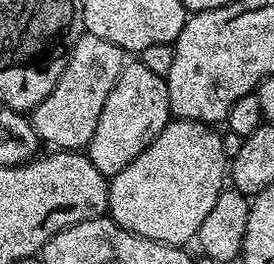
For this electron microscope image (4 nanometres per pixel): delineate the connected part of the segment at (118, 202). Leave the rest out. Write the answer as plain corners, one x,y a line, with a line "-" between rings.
170,120
154,141
145,148
123,171
111,178
109,183
108,216
113,222
143,239
158,241
164,245
185,247
196,238
203,219
211,211
215,199
219,199
227,185
227,158
223,151
221,133
204,121

